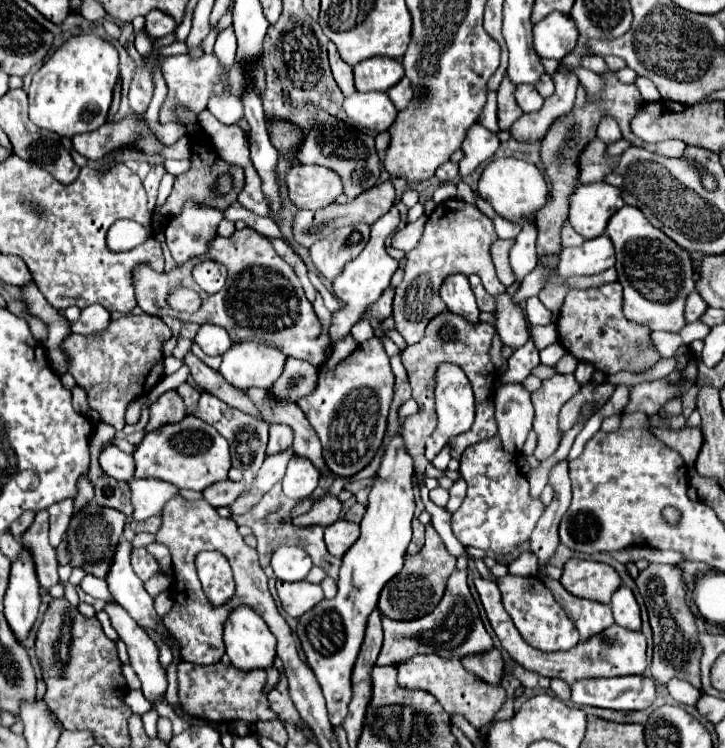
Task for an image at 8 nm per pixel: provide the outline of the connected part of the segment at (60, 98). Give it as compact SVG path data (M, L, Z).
M80 34L64 42L46 64L34 74L28 88L30 120L44 130L56 132L60 138L94 132L108 122L112 92L118 82L118 52L116 48L94 36Z

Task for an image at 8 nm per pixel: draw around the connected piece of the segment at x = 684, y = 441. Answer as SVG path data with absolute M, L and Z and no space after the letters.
M684 426L680 430L662 430L662 428L648 428L648 430L658 440L664 440L666 446L670 446L672 450L678 450L686 466L694 466L696 456L702 446L702 434L698 428Z

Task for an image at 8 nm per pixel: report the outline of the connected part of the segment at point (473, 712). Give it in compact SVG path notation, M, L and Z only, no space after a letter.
M436 654L434 656L414 656L414 658L400 662L398 682L402 688L408 688L408 690L420 688L420 690L434 694L436 700L442 704L442 708L450 716L454 716L454 714L464 716L476 730L490 724L494 714L500 710L500 706L506 700L502 686L490 686L490 684L482 682L480 678L468 674L460 660L444 660Z

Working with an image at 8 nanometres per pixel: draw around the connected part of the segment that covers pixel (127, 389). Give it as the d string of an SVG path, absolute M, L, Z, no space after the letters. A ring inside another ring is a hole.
M120 316L112 320L112 326L98 336L68 334L64 338L64 356L68 358L68 372L76 384L88 394L88 402L96 408L104 422L112 424L118 432L124 428L126 404L138 396L144 396L162 378L164 358L162 344L172 336L172 330L158 316Z

